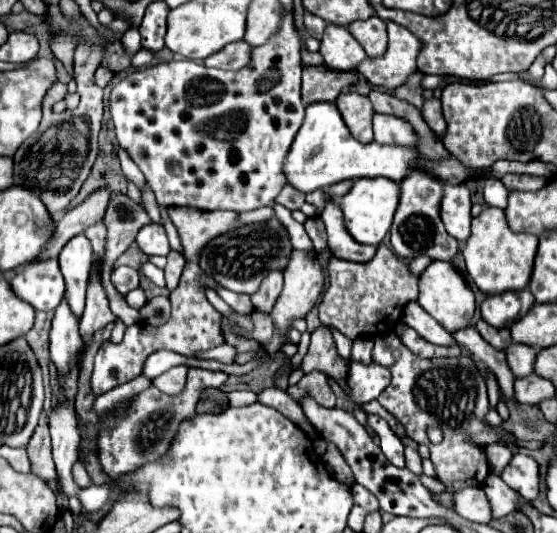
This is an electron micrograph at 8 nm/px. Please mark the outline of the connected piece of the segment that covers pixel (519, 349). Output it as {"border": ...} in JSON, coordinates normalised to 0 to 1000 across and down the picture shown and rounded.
{"border":[[[917,645],[907,653],[907,664],[910,664],[910,683],[928,709],[950,705],[957,698],[957,679],[964,668],[961,653],[950,653],[943,645]]]}

